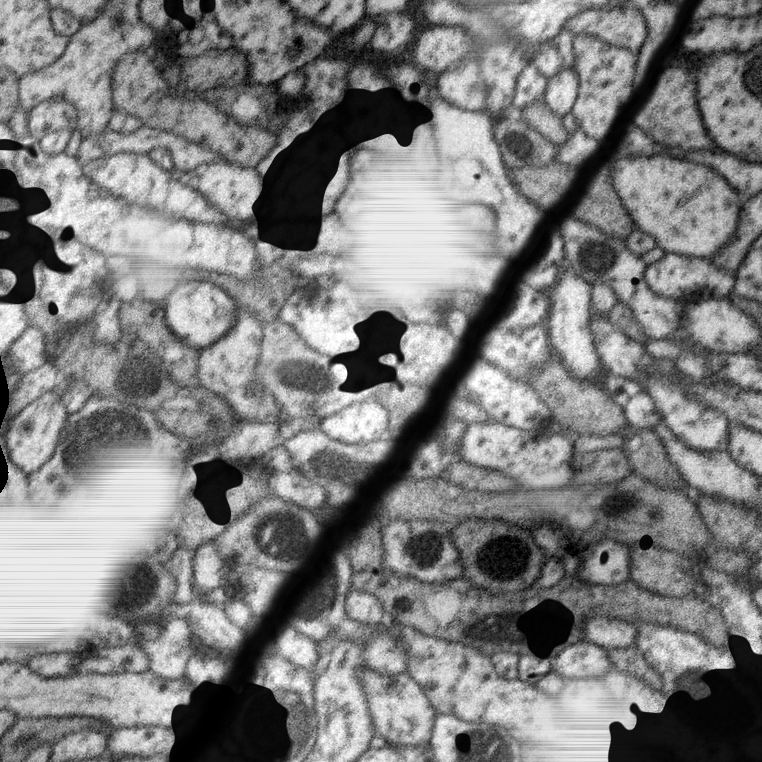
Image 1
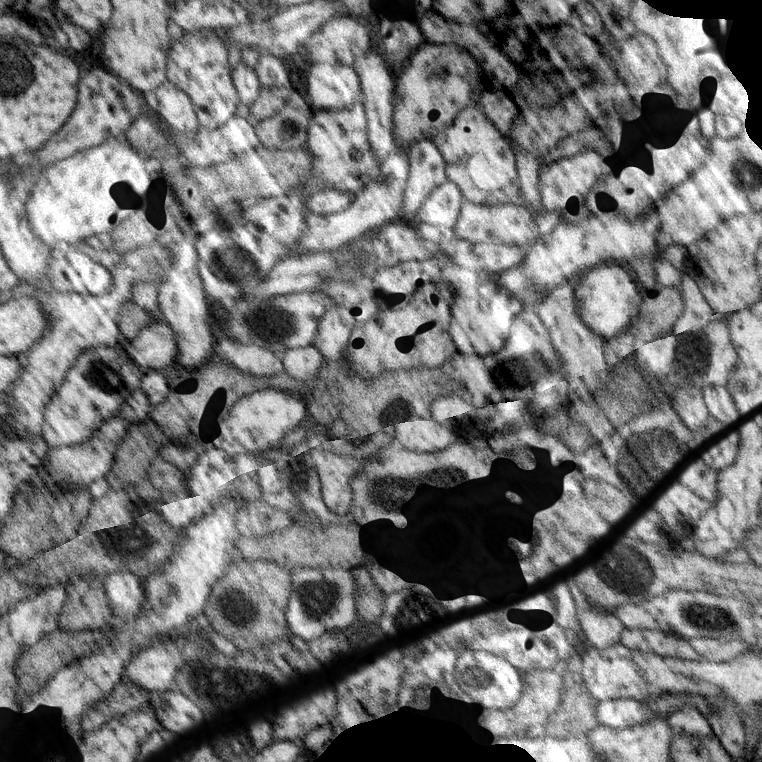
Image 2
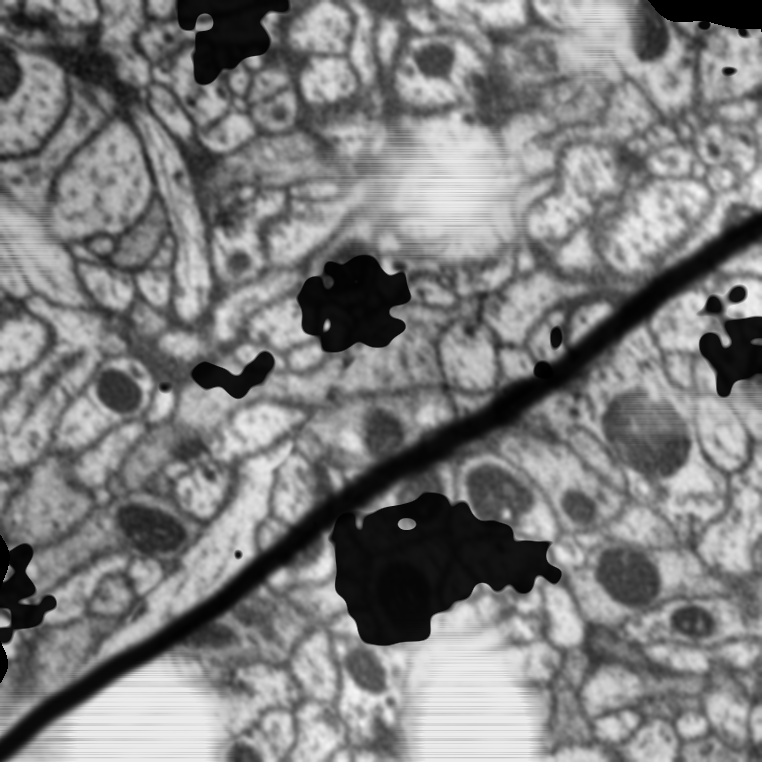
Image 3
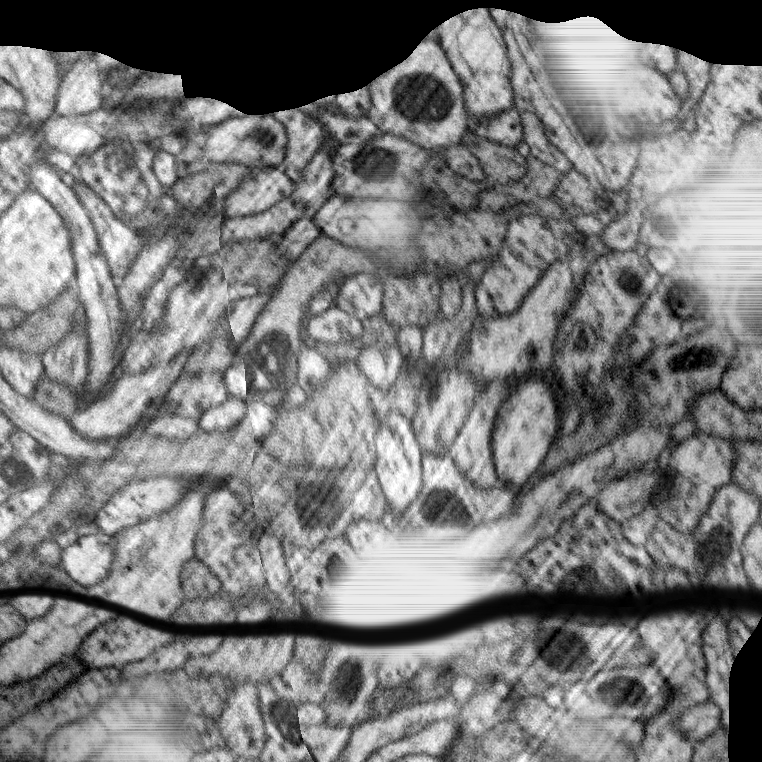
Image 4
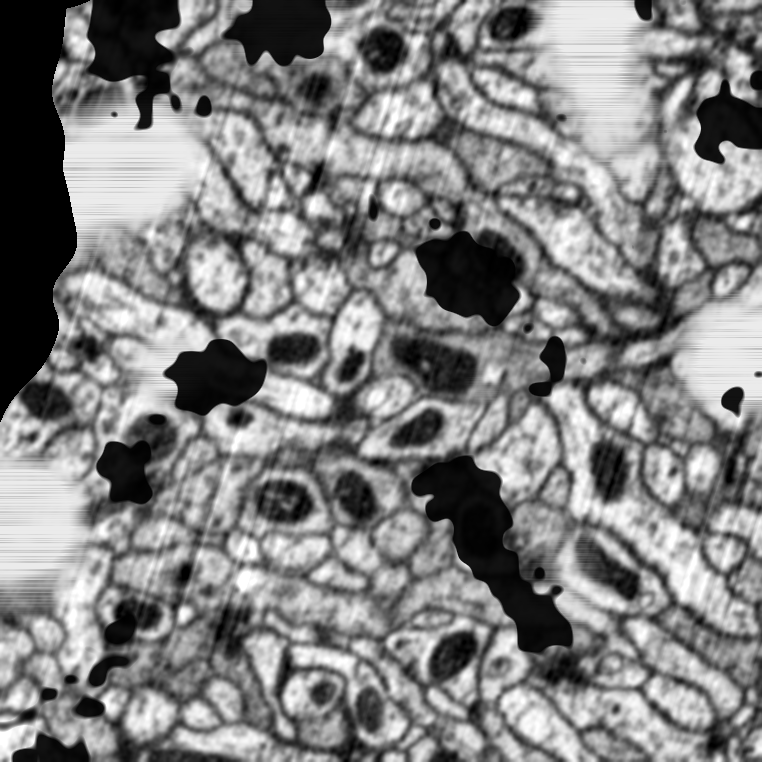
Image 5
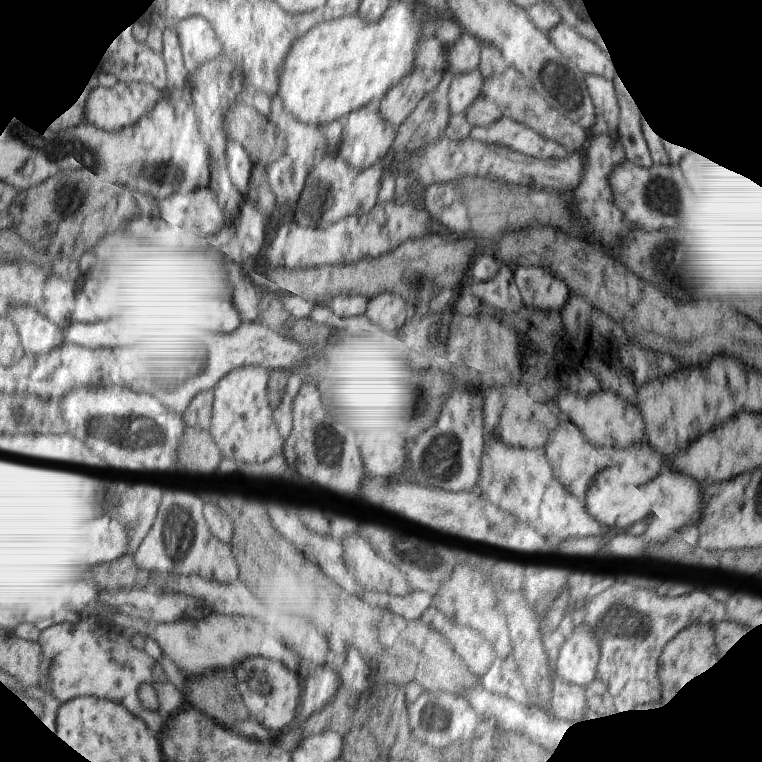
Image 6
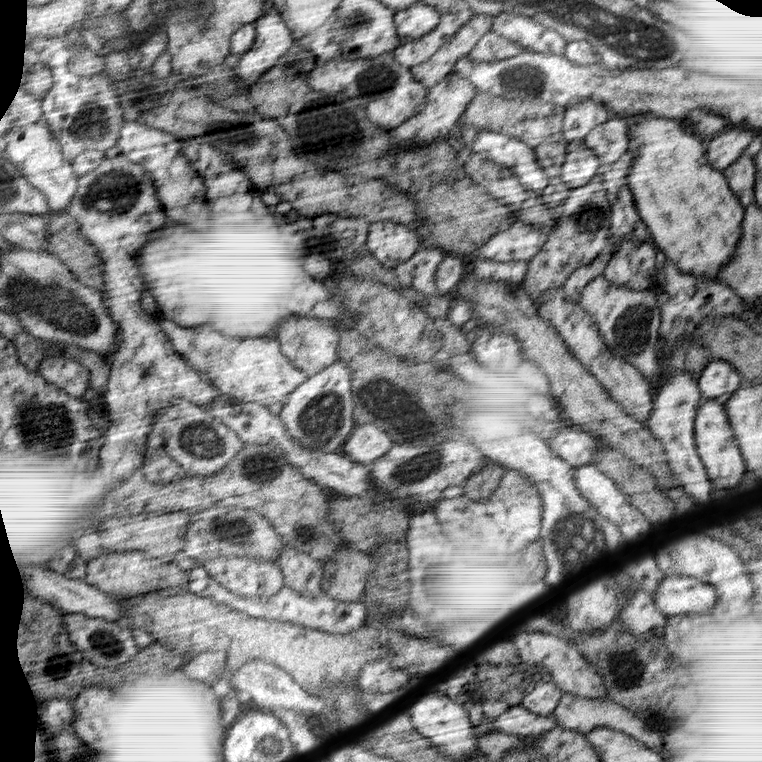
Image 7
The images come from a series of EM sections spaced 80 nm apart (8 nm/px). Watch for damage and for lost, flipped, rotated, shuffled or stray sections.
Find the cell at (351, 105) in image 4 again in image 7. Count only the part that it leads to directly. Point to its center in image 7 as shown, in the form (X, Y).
(418, 21)

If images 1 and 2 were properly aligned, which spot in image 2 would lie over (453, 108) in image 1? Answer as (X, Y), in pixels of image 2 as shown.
(346, 99)

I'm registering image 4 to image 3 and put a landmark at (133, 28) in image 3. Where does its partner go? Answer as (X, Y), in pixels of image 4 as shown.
(51, 117)

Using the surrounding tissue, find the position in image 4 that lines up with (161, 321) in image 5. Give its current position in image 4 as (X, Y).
(583, 477)

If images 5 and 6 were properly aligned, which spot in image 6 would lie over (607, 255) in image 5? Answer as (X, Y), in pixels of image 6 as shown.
(341, 225)

